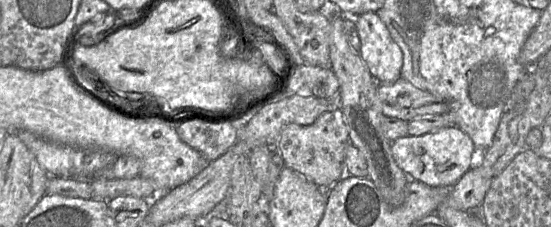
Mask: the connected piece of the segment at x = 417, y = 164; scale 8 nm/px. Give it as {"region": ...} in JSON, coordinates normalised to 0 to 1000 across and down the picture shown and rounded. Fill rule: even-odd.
{"region":[[[826,551],[802,559],[770,595],[722,608],[711,626],[710,665],[719,722],[744,793],[782,824],[820,828],[866,700],[858,621]]]}

